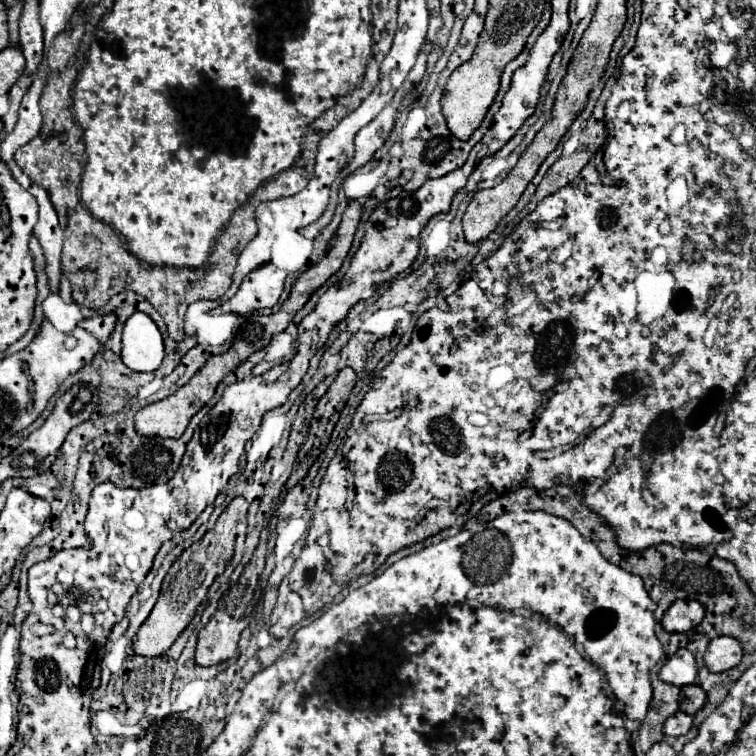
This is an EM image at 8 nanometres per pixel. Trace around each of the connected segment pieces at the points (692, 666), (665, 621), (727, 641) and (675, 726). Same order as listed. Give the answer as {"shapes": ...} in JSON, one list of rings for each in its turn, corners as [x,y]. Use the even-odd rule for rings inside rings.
{"shapes":[[[[680,648],[676,654],[672,654],[668,658],[668,662],[662,666],[660,670],[660,680],[674,684],[674,686],[688,686],[688,684],[696,684],[698,682],[698,670],[696,670],[696,662],[692,652],[688,652],[686,648]]],[[[676,600],[662,616],[662,626],[668,632],[688,632],[704,618],[704,606],[698,600]]],[[[718,636],[714,638],[704,654],[704,664],[710,672],[726,672],[740,664],[742,660],[742,646],[732,636]]],[[[676,712],[672,714],[672,718],[668,718],[668,722],[664,722],[664,734],[668,738],[676,738],[686,734],[690,726],[692,726],[692,716],[686,712]]]]}

